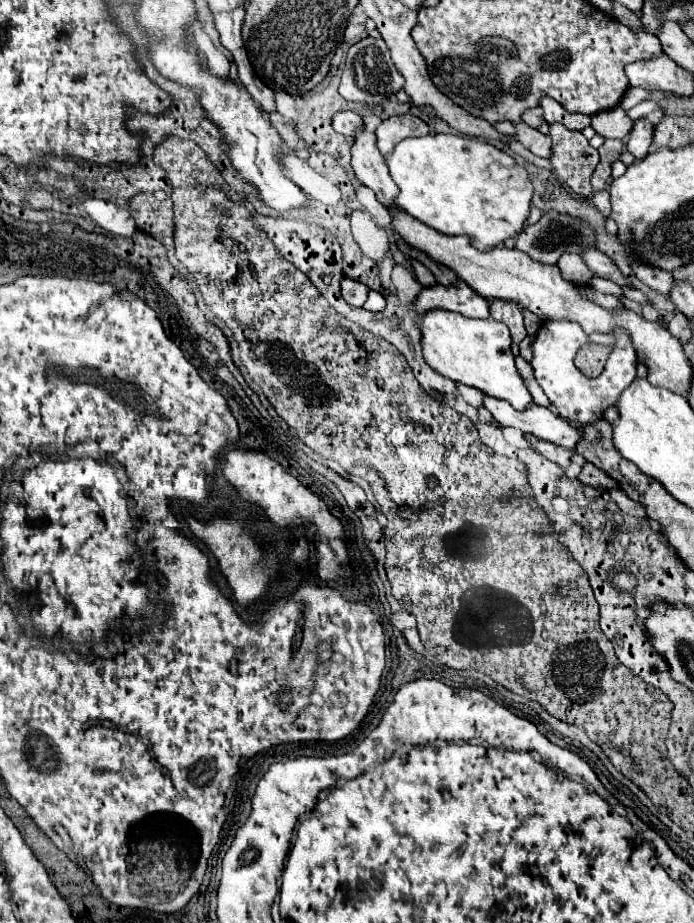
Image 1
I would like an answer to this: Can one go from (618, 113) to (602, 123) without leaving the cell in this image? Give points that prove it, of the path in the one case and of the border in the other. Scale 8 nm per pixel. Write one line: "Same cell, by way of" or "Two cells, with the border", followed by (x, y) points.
Same cell, by way of (612, 123)

